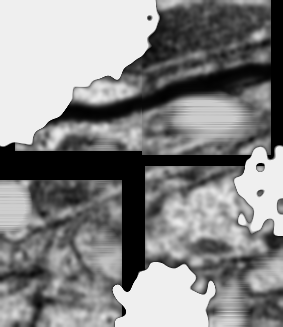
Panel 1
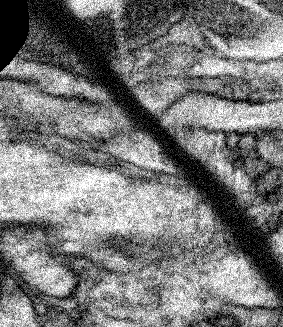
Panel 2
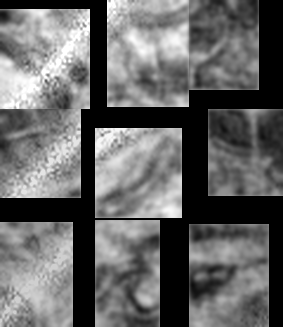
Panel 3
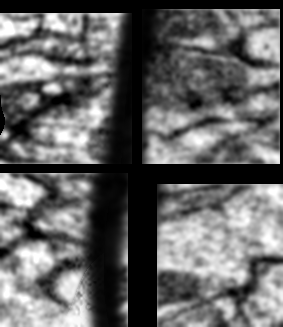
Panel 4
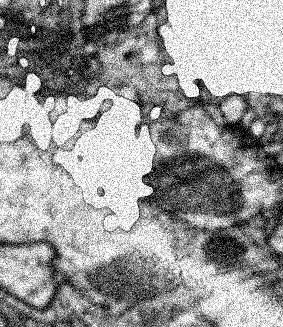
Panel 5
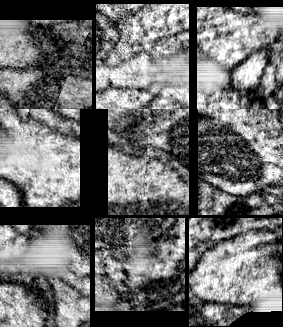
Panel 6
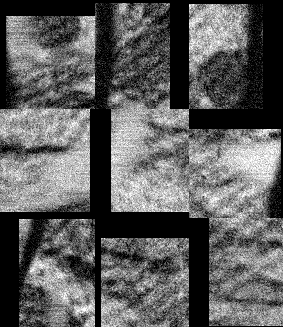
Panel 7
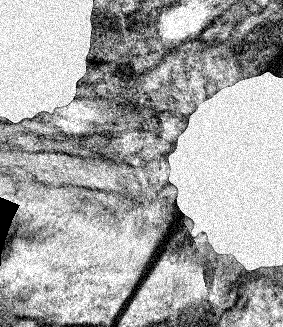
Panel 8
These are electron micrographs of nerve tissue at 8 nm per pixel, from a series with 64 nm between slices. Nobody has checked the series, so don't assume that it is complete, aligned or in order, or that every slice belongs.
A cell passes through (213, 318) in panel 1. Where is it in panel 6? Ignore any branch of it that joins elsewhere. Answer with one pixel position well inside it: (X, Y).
(73, 309)

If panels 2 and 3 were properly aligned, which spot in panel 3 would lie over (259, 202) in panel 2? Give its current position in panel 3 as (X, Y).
(12, 19)

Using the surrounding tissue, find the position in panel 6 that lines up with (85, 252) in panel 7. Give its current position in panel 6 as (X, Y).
(268, 74)

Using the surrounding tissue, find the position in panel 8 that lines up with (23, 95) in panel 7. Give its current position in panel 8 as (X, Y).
(250, 278)

